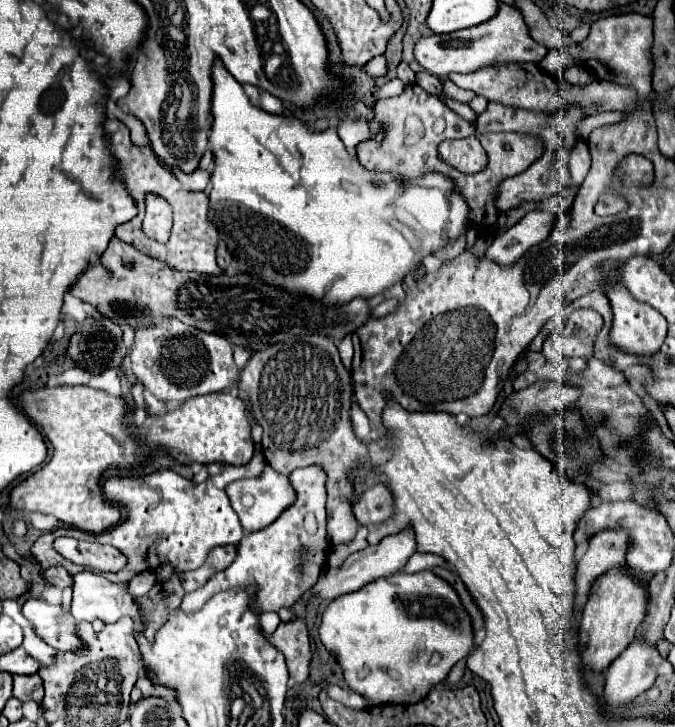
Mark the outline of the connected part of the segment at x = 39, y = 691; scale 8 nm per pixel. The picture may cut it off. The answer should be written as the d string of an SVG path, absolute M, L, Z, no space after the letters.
M39 674L31 676L13 676L13 696L21 702L27 700L43 700L43 680Z

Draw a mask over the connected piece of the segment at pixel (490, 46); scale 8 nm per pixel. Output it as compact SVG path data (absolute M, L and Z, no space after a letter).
M501 4L499 14L485 22L483 26L465 28L449 34L431 34L423 36L415 42L413 54L419 66L429 70L431 74L445 78L449 72L471 72L479 66L487 66L491 62L541 62L549 50L537 44L523 22L523 16L517 8Z

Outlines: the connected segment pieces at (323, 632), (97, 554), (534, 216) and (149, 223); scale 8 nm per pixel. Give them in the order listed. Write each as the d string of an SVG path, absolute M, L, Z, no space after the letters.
M427 570L417 574L397 572L365 584L357 592L337 596L321 616L319 640L343 668L347 688L361 694L369 706L415 704L423 700L423 696L427 696L433 686L441 684L449 676L449 670L475 648L471 618L463 610L455 590L443 578Z
M59 538L55 550L74 564L101 572L118 572L127 564L124 554L117 548L75 538Z
M531 210L523 216L519 224L499 234L487 248L485 256L495 262L503 262L503 266L507 266L519 260L531 246L543 242L551 234L551 230L553 230L553 214L545 210Z
M147 196L147 214L143 220L143 230L149 238L157 242L165 242L171 232L171 210L167 210L167 202L163 198Z

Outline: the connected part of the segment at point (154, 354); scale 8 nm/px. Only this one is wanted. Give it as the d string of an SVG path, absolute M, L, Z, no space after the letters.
M175 318L163 320L159 326L153 328L137 330L129 358L133 374L143 380L143 384L159 400L171 406L179 406L187 398L199 394L221 392L239 376L239 368L233 362L233 350L227 338L223 338L221 334L209 334L185 326Z

